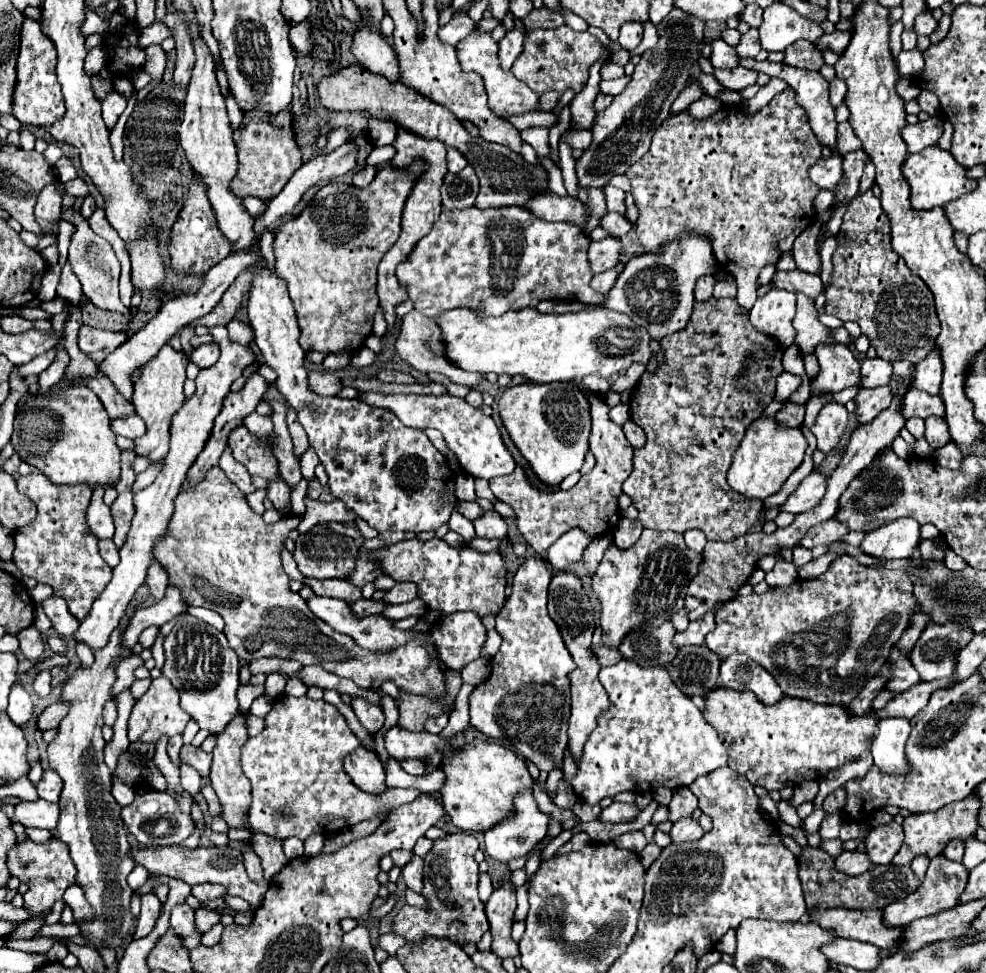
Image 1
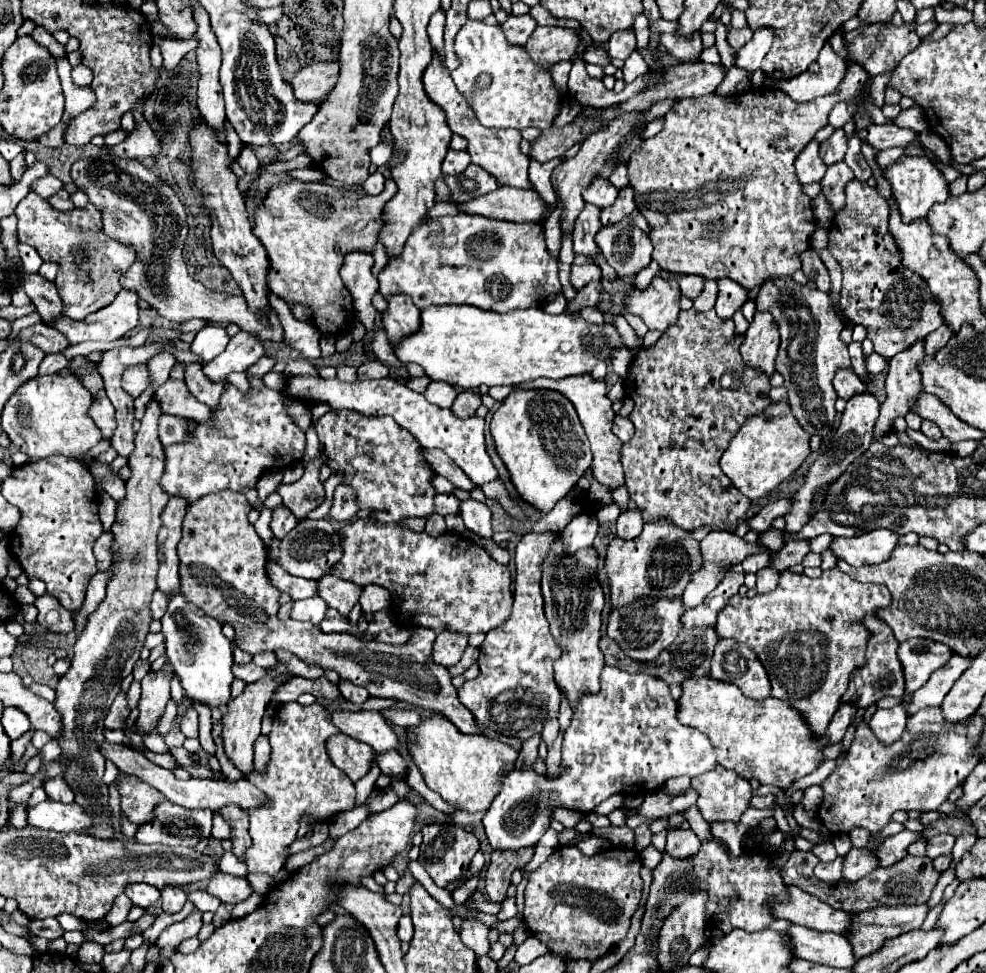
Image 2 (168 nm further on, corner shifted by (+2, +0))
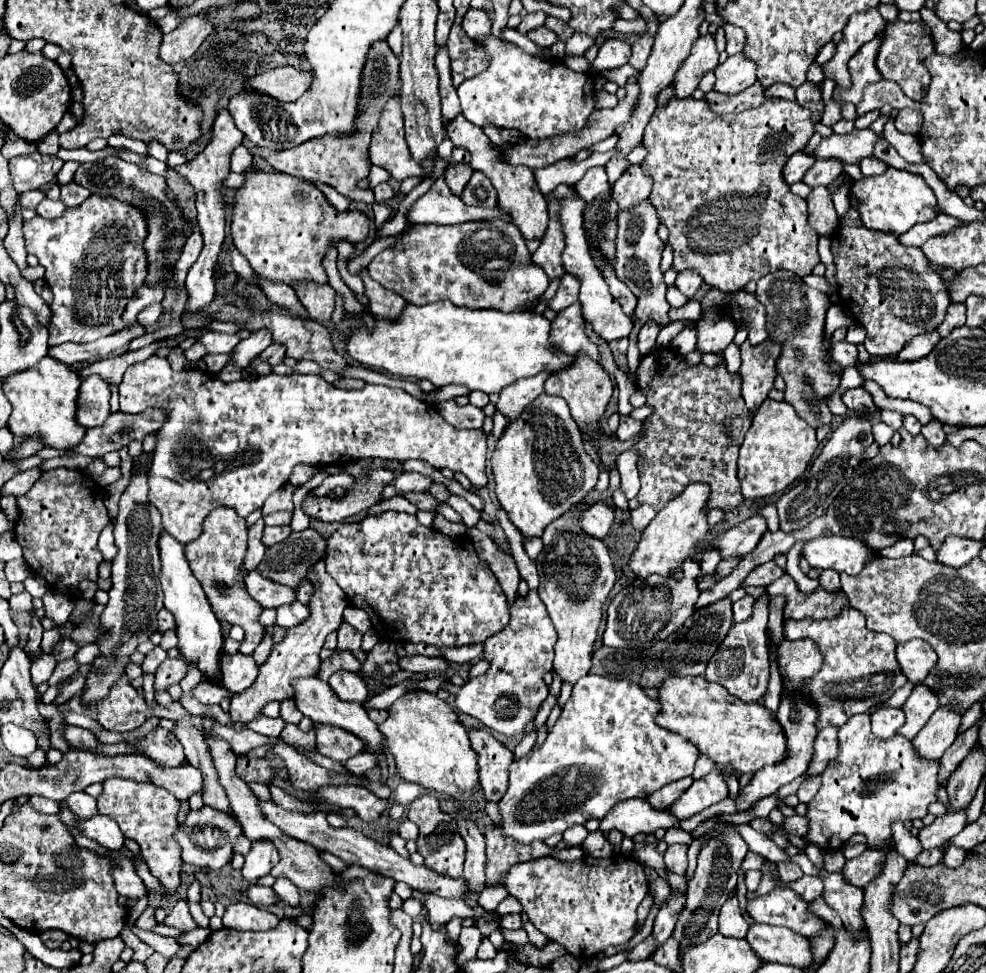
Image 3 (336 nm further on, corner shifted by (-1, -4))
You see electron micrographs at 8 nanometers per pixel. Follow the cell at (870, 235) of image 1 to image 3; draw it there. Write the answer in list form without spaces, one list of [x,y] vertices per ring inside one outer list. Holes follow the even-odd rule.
[[[849,210],[841,220],[841,226],[833,234],[833,262],[835,262],[835,280],[839,286],[841,304],[851,316],[867,330],[865,348],[873,358],[897,358],[901,348],[915,338],[917,334],[935,330],[945,318],[949,302],[949,294],[945,292],[945,282],[935,268],[929,266],[921,248],[907,248],[897,242],[897,236],[885,232],[869,232],[861,220],[857,220],[857,212]]]

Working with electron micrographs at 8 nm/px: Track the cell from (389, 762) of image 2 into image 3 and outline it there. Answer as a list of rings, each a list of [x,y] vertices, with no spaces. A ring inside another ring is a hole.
[[[361,752],[361,754],[353,756],[351,760],[347,760],[343,766],[345,766],[347,772],[363,776],[365,772],[369,772],[369,770],[373,770],[377,766],[377,756],[369,754],[369,752]]]

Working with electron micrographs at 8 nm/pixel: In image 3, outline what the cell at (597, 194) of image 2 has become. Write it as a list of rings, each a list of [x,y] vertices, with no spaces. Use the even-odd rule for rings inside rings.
[[[603,166],[589,168],[585,172],[585,176],[575,184],[575,188],[581,194],[581,198],[587,200],[587,202],[591,202],[591,200],[595,200],[599,196],[609,196],[609,192],[611,192],[611,186],[607,182]]]

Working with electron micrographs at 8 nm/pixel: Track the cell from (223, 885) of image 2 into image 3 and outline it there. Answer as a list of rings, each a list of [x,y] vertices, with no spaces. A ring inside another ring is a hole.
[[[253,886],[247,890],[247,896],[251,898],[251,902],[255,906],[273,906],[277,904],[277,894],[273,888],[265,888],[265,886]]]

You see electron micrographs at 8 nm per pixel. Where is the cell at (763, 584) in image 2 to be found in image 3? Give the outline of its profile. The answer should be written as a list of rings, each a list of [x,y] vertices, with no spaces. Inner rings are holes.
[[[763,596],[761,600],[755,602],[751,618],[733,624],[723,644],[711,656],[705,670],[705,678],[709,682],[721,684],[723,688],[727,688],[729,694],[737,696],[743,702],[759,702],[767,692],[767,684],[769,684],[769,652],[767,652],[767,634],[765,634],[767,618],[769,618],[767,596]]]

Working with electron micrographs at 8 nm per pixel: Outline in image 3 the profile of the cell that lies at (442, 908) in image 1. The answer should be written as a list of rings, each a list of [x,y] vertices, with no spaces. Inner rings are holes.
[[[421,796],[415,798],[409,806],[407,818],[419,826],[417,836],[417,852],[425,858],[425,864],[437,872],[445,872],[447,876],[461,876],[463,874],[463,858],[465,858],[465,842],[461,834],[455,830],[451,816],[445,816],[439,808],[439,800],[435,796]]]

